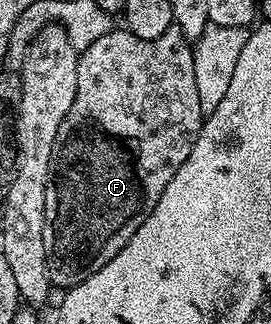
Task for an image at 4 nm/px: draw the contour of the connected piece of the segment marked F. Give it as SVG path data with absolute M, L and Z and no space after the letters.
M113 29L79 55L77 93L61 129L57 129L45 189L45 265L52 288L75 287L97 273L101 265L113 261L151 216L165 185L173 181L173 173L185 165L205 118L201 97L197 97L196 66L192 44L177 29L152 39Z

